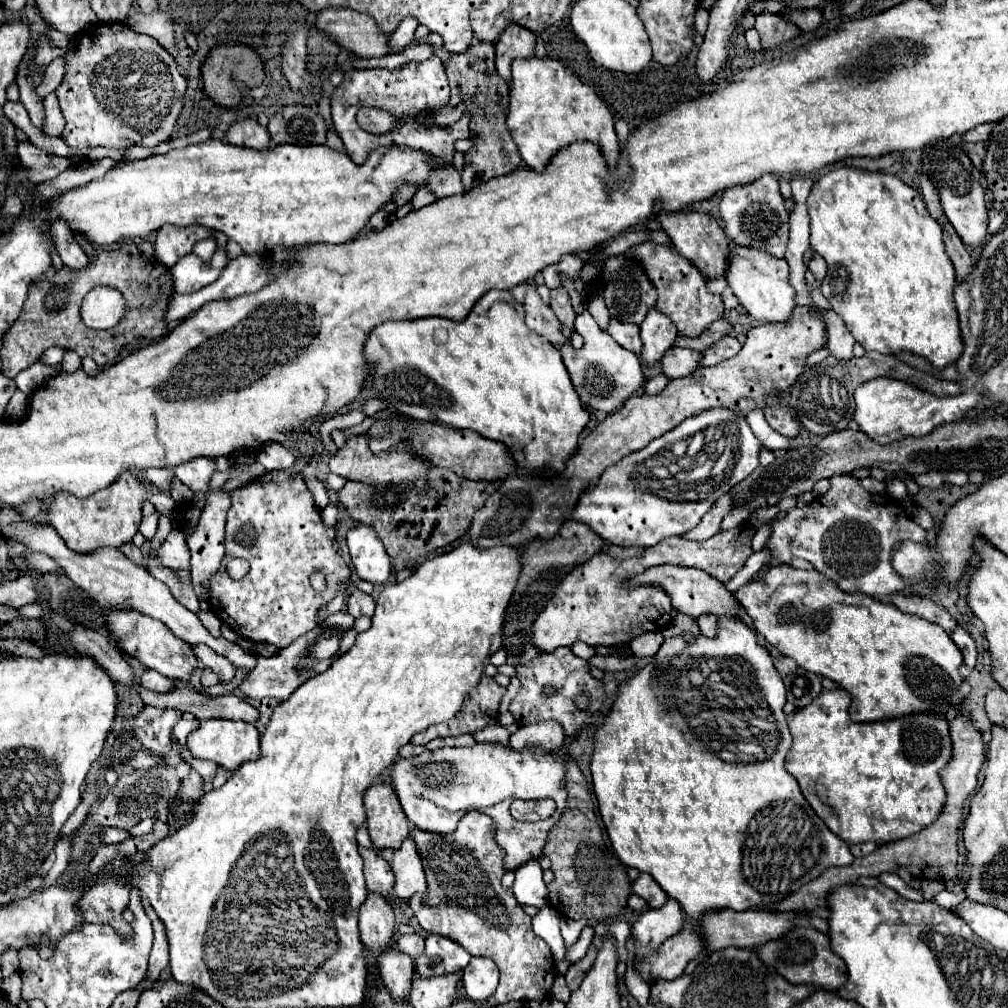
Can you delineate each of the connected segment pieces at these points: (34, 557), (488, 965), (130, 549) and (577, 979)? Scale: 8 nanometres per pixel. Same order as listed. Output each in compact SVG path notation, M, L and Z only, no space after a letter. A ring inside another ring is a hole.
M26 553L26 563L36 573L48 573L48 571L64 573L62 569L58 569L58 563L54 559L50 559L48 555L44 555L44 553Z
M472 957L468 967L464 969L462 983L464 983L466 995L472 1001L484 1003L496 991L496 985L498 985L496 963L492 963L490 959L476 959L476 957Z
M128 543L128 545L120 547L120 551L122 551L130 561L134 561L136 565L144 565L144 557L142 557L140 549L138 549L134 543Z
M590 945L590 949L588 949L588 953L586 953L586 957L584 959L580 959L580 961L576 961L574 965L570 965L568 967L568 971L566 971L566 983L568 983L568 987L570 987L570 991L576 991L578 987L580 987L580 983L582 983L582 979L584 979L584 975L590 971L590 967L594 965L594 961L596 961L596 947L594 945Z

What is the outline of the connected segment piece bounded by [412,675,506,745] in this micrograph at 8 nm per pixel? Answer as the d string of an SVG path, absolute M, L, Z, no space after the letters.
M482 675L480 683L470 691L470 695L466 695L462 709L454 719L450 719L448 723L432 725L430 729L414 735L412 743L426 745L436 737L460 735L460 733L472 733L484 729L490 723L490 719L498 721L498 705L504 693L506 689L500 687L492 677Z

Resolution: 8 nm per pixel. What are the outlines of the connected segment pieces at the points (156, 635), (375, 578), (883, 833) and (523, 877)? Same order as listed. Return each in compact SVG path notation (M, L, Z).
M112 609L108 613L108 631L110 635L120 643L120 647L134 659L138 659L140 663L144 663L148 669L154 669L170 679L178 679L178 681L186 681L190 679L192 671L198 667L198 659L194 655L194 649L176 639L176 635L172 635L168 631L168 627L164 627L164 623L152 619L152 617L146 617L146 615L140 615L138 611L116 611Z
M354 525L352 529L348 529L346 543L360 579L378 585L388 581L390 557L370 525Z
M834 689L822 691L810 705L788 715L794 743L786 755L786 771L796 777L806 801L828 829L850 845L866 841L884 845L922 831L940 815L946 799L938 771L952 757L948 721L944 717L918 713L890 721L854 723L848 715L848 707L848 691Z
M528 861L516 869L512 891L520 905L534 905L540 909L548 903L548 889L542 881L542 867L538 861Z

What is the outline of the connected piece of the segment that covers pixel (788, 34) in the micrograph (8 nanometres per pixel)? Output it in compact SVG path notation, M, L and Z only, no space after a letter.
M762 11L756 15L756 25L754 29L760 33L760 39L762 39L762 51L772 51L776 49L778 45L794 39L800 35L800 29L784 19L782 15L772 15L768 11Z

